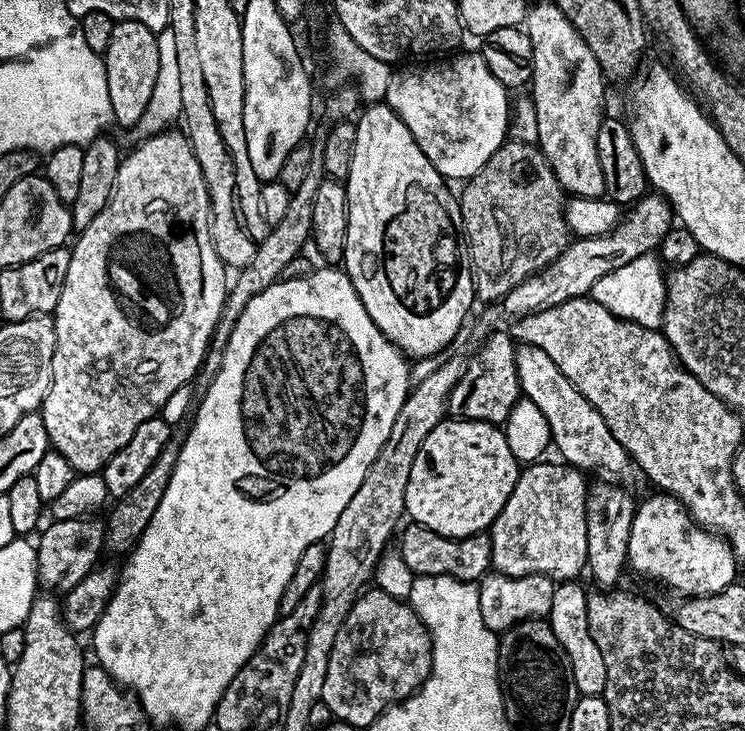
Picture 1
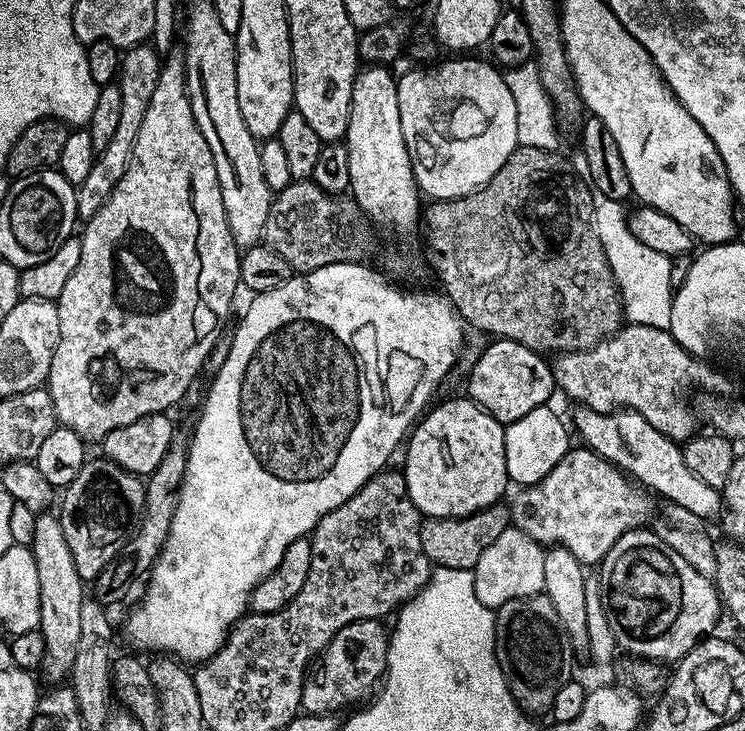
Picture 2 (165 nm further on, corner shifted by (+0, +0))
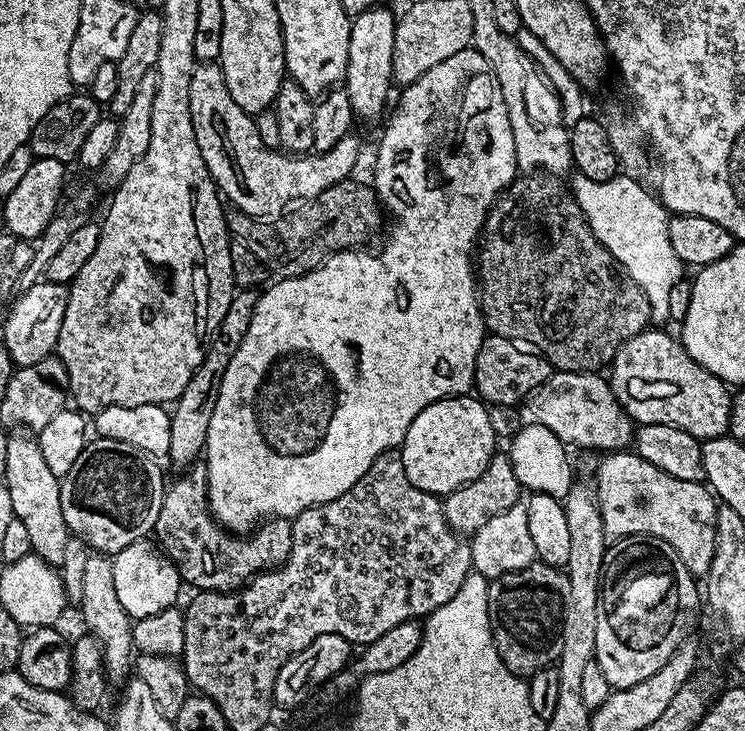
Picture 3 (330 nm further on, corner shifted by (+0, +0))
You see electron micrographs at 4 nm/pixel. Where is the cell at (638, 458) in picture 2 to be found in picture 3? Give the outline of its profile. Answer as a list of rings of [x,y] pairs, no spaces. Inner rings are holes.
[[[553,371],[544,385],[537,388],[526,401],[526,408],[532,411],[531,419],[546,426],[546,430],[554,430],[554,434],[558,434],[558,438],[566,446],[577,444],[580,448],[601,448],[601,453],[604,454],[627,449],[634,440],[634,422],[624,411],[620,399],[612,393],[611,383],[602,377],[595,372]]]

